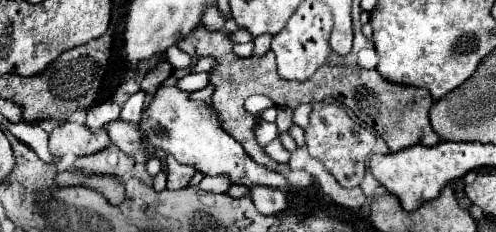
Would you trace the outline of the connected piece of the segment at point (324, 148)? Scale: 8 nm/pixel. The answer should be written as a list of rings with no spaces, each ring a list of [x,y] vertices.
[[[322,103],[320,109],[314,109],[310,113],[310,123],[304,129],[306,137],[306,147],[308,153],[318,159],[342,187],[358,187],[364,179],[364,169],[366,169],[366,157],[370,155],[376,137],[360,127],[356,121],[352,121],[342,105],[336,103]]]

